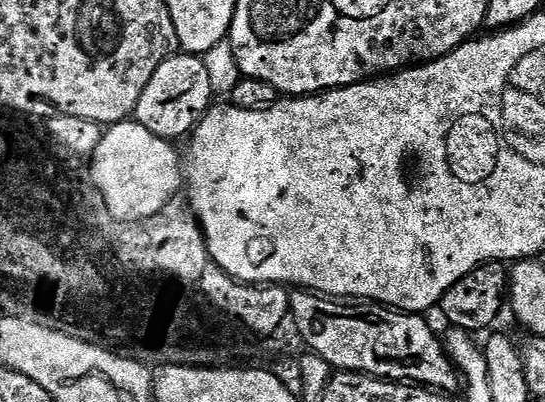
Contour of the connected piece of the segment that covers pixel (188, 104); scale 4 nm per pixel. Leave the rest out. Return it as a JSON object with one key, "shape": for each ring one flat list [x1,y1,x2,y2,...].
{"shape":[[178,54,170,60,164,60,155,74,151,74,151,82,147,82,147,88,143,94,139,94,139,100,133,107,132,119,156,136,188,137,214,100,215,93,204,59,197,54]]}

